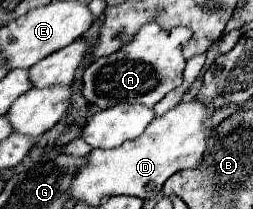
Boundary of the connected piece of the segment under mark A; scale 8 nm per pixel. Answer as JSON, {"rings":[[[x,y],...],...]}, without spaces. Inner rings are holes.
{"rings":[[[148,23],[134,35],[128,45],[124,45],[110,57],[96,59],[94,65],[86,67],[82,95],[98,109],[108,109],[118,103],[142,103],[146,107],[154,107],[166,93],[182,85],[186,67],[182,47],[190,37],[190,29],[162,29],[158,23]]]}

